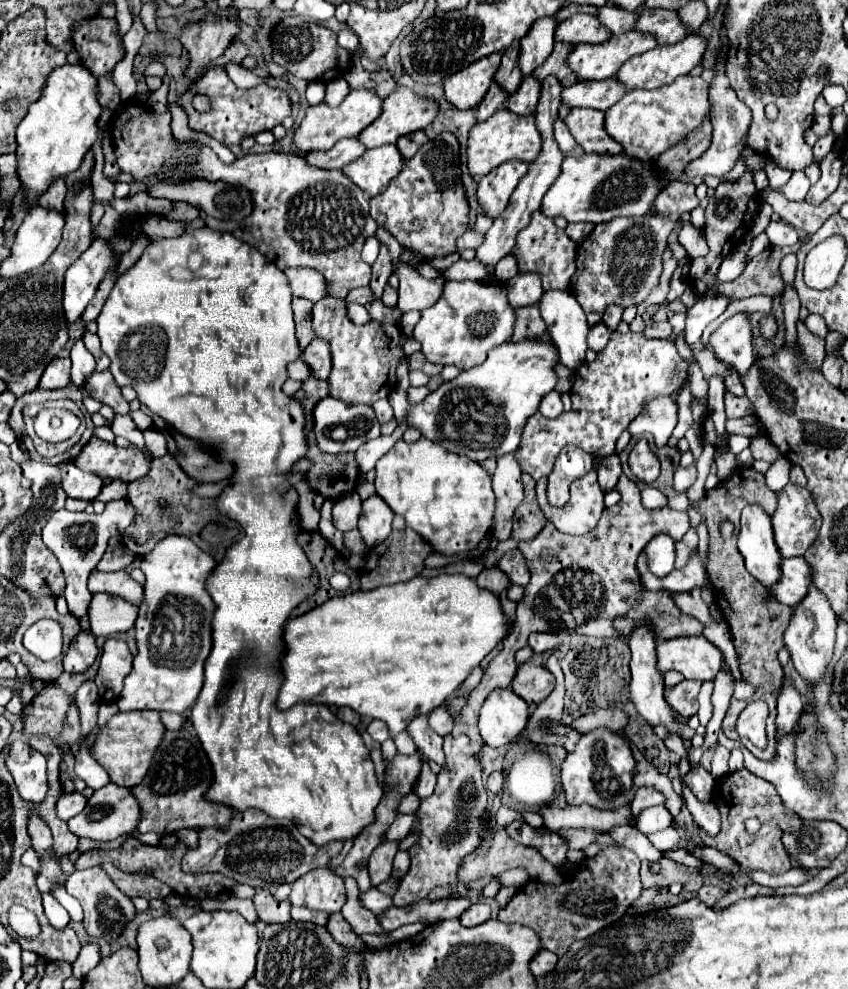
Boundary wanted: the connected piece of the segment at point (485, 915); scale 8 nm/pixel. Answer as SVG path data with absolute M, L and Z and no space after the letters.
M474 903L460 915L460 925L474 927L490 919L490 907L486 903Z

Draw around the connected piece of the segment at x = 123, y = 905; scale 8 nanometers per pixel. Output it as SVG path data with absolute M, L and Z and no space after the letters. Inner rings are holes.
M90 867L84 871L74 871L66 881L66 891L80 901L80 905L84 909L84 929L88 931L88 935L94 941L100 941L100 939L106 943L118 941L122 931L126 929L126 925L136 915L134 903L116 889L116 885L110 881L110 877L104 871L100 871L96 867Z

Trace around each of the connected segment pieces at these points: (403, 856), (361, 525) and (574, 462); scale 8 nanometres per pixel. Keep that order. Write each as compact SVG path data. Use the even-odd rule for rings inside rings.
M398 851L396 857L394 857L394 865L392 865L392 877L400 879L408 871L408 865L410 865L408 853L406 851Z
M378 497L362 501L362 515L358 519L358 531L368 547L376 547L388 539L392 531L392 509Z
M568 447L562 449L554 471L548 477L548 501L550 505L564 505L568 501L568 487L574 479L578 479L580 475L588 473L588 469L592 469L592 455L584 453L582 449L576 447Z

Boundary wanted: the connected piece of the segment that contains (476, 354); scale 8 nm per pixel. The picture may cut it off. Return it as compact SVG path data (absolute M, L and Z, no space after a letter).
M446 281L436 305L420 313L412 337L420 341L430 363L472 369L480 365L490 349L512 337L514 307L508 305L506 285L482 281Z

